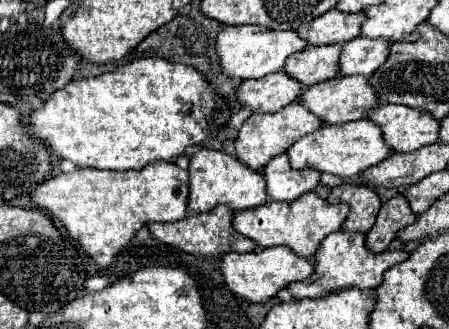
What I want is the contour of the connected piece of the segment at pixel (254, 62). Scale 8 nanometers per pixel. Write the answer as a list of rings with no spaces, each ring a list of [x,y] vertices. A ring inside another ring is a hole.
[[[222,26],[222,32],[216,36],[216,52],[220,60],[220,68],[230,78],[262,78],[270,72],[280,72],[284,68],[284,60],[304,50],[306,42],[290,30],[268,30],[262,26]]]

